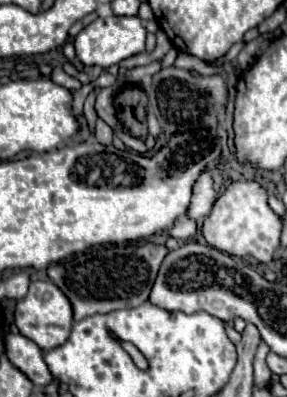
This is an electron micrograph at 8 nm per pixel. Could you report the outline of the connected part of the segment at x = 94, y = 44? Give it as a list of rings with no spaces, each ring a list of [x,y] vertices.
[[[98,17],[94,23],[90,23],[88,27],[84,27],[74,41],[76,47],[76,55],[78,59],[92,67],[92,65],[100,65],[102,69],[108,69],[128,57],[134,57],[138,53],[144,51],[144,43],[146,43],[146,29],[142,27],[140,17]]]

